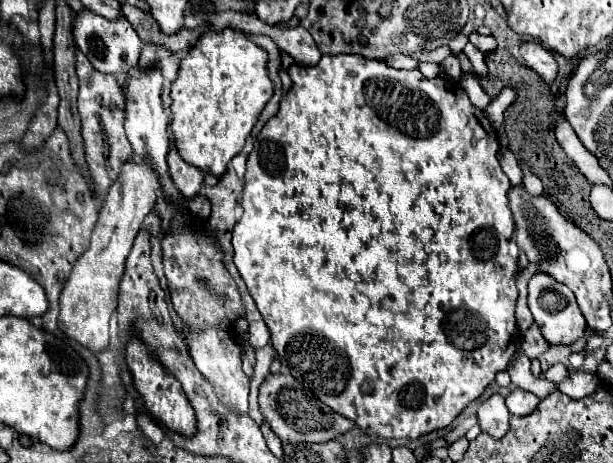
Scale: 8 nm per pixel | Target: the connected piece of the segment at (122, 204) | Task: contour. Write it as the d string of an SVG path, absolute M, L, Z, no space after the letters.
M129 160L123 164L119 180L111 186L103 208L99 210L99 222L91 236L89 250L73 266L59 298L59 328L63 334L99 354L101 348L109 346L109 318L117 306L119 280L125 268L125 258L131 244L145 220L155 206L157 198L157 174L143 160Z

